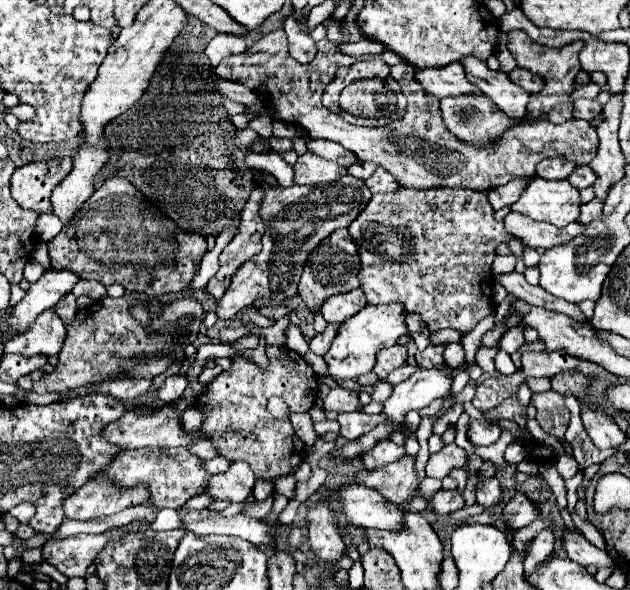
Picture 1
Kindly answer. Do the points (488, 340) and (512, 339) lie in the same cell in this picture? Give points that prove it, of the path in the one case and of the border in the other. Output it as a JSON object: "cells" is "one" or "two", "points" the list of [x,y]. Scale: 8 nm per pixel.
{"cells":"two","points":[[499,344],[507,328]]}

